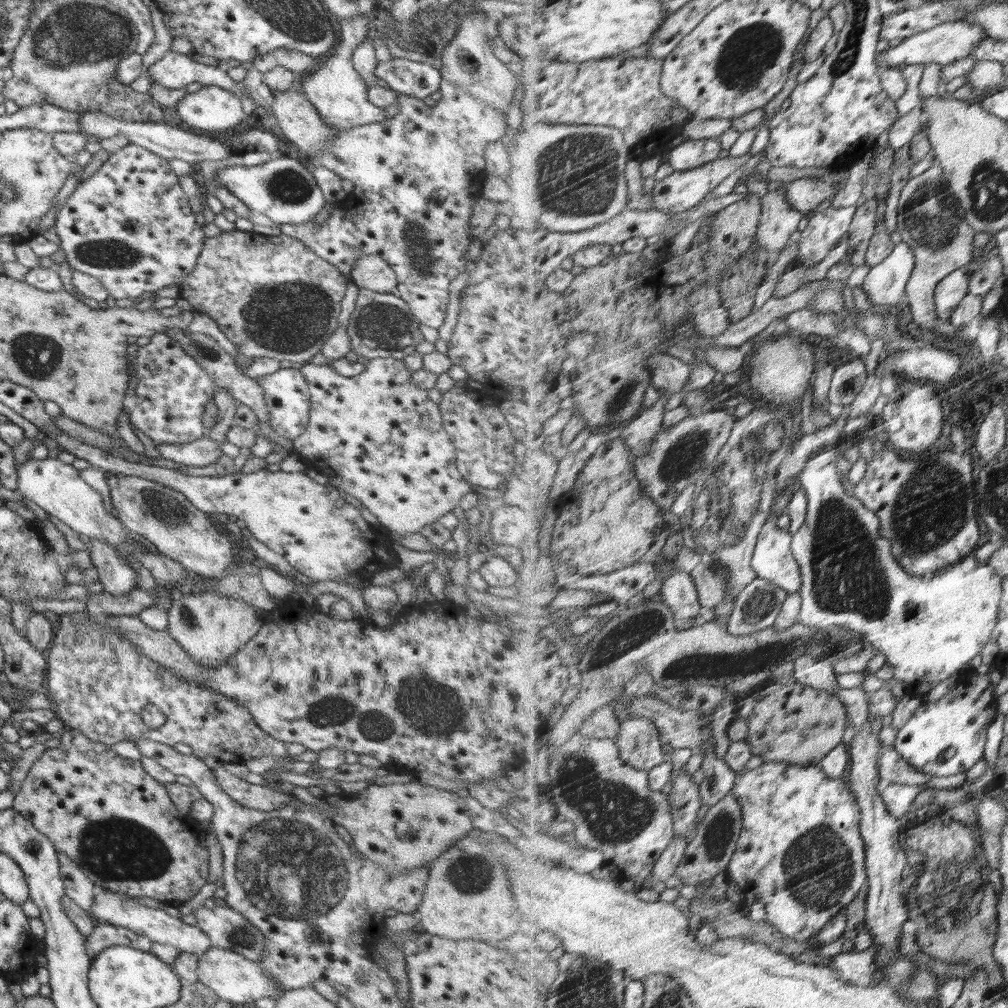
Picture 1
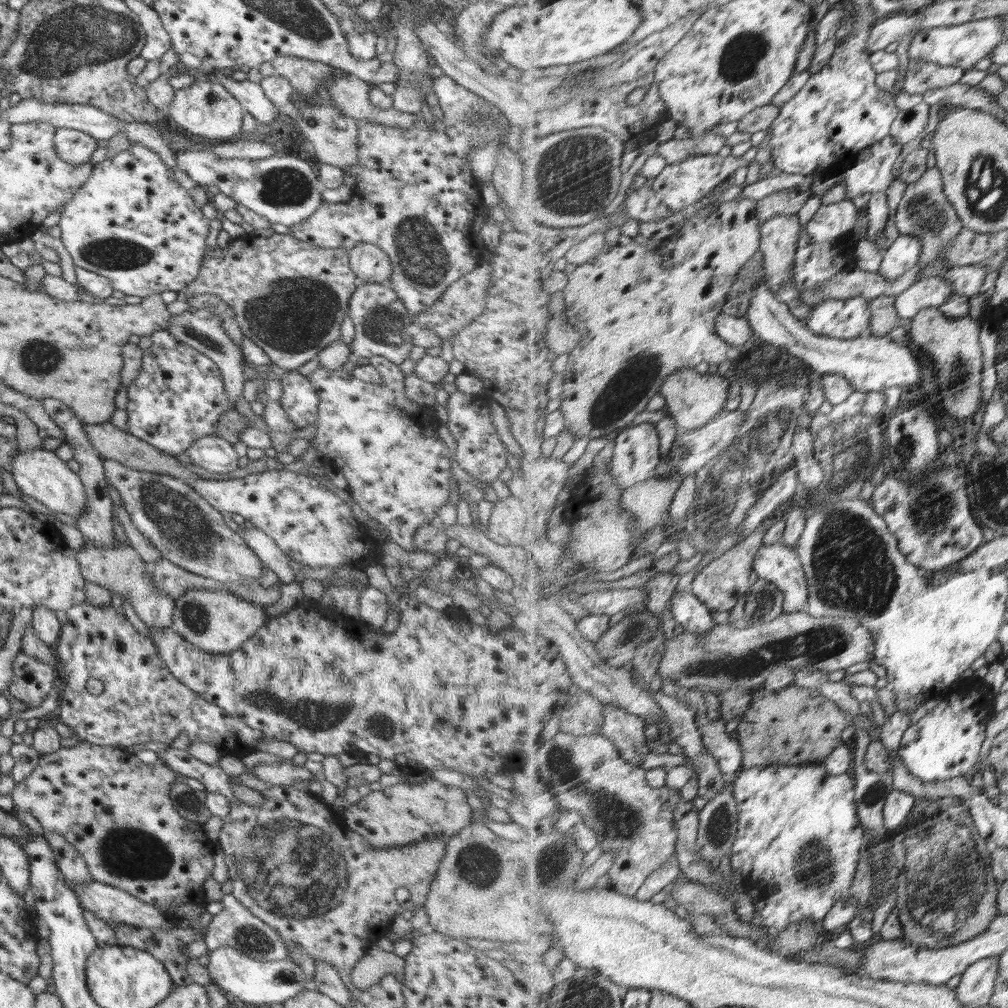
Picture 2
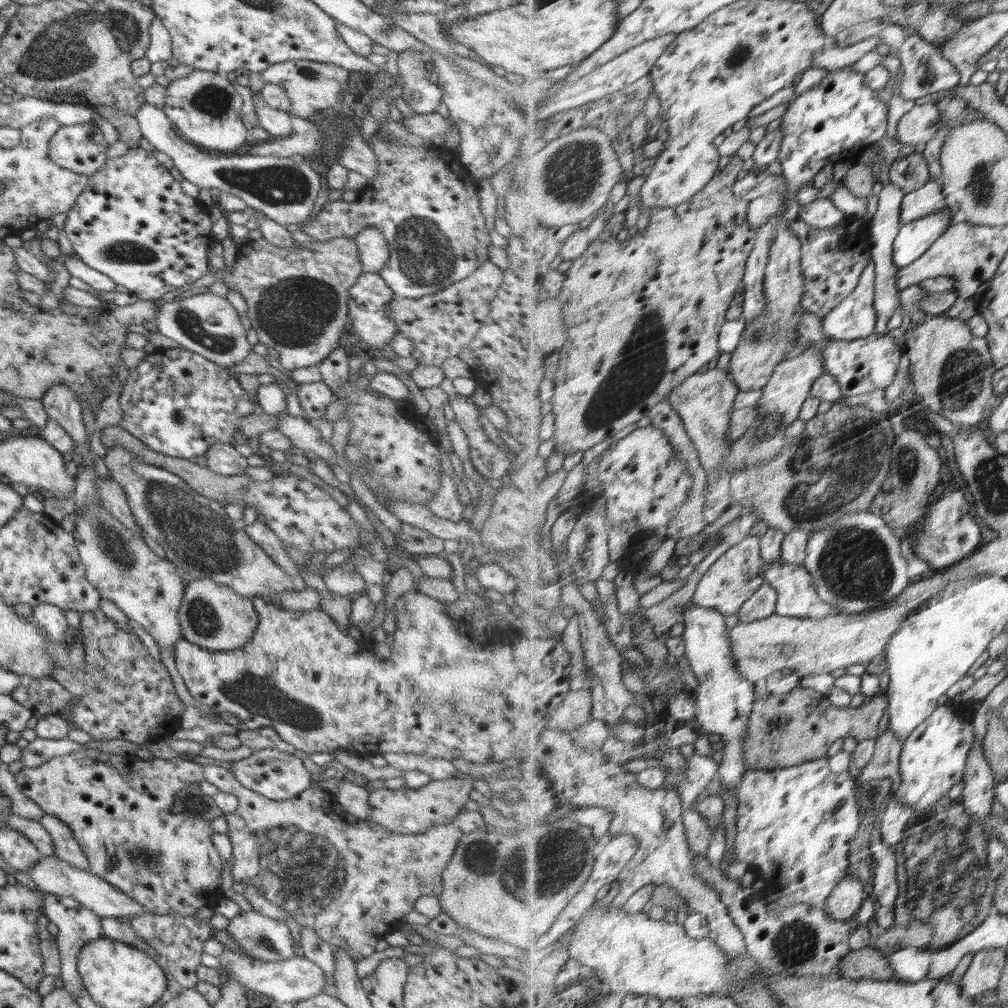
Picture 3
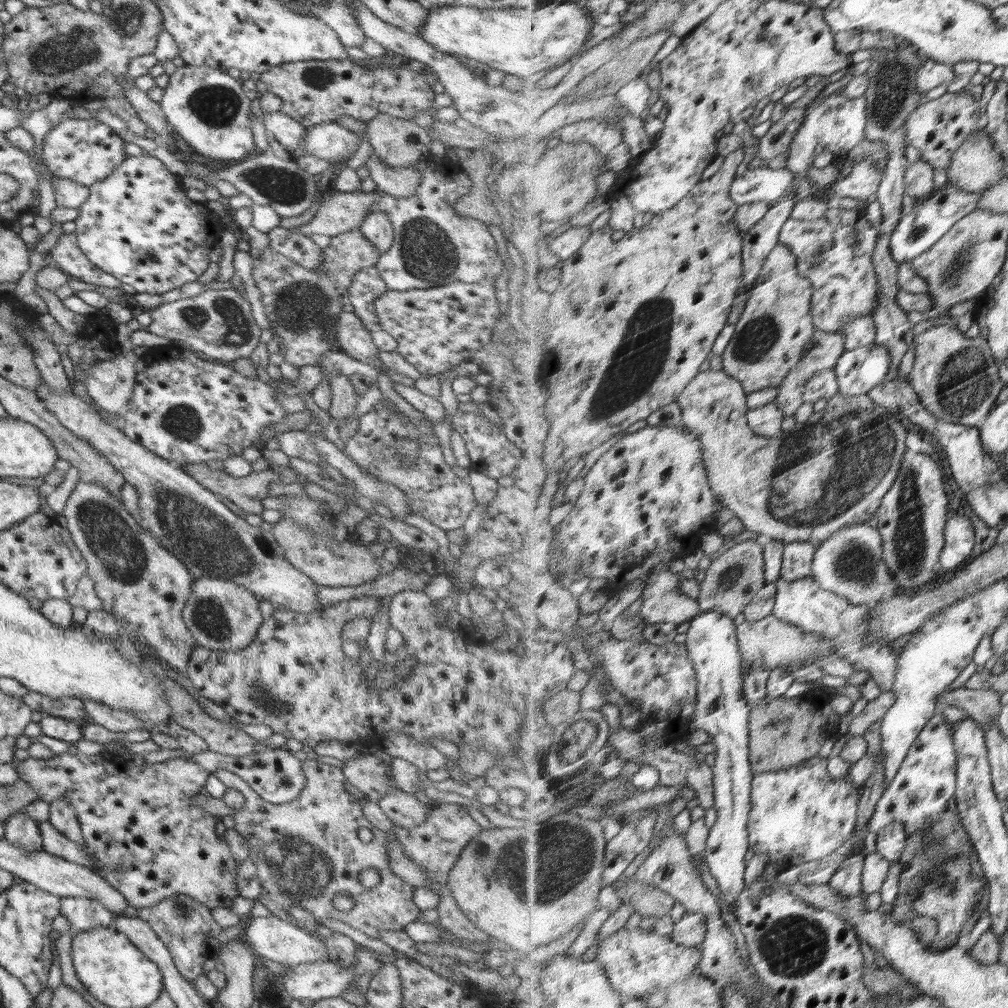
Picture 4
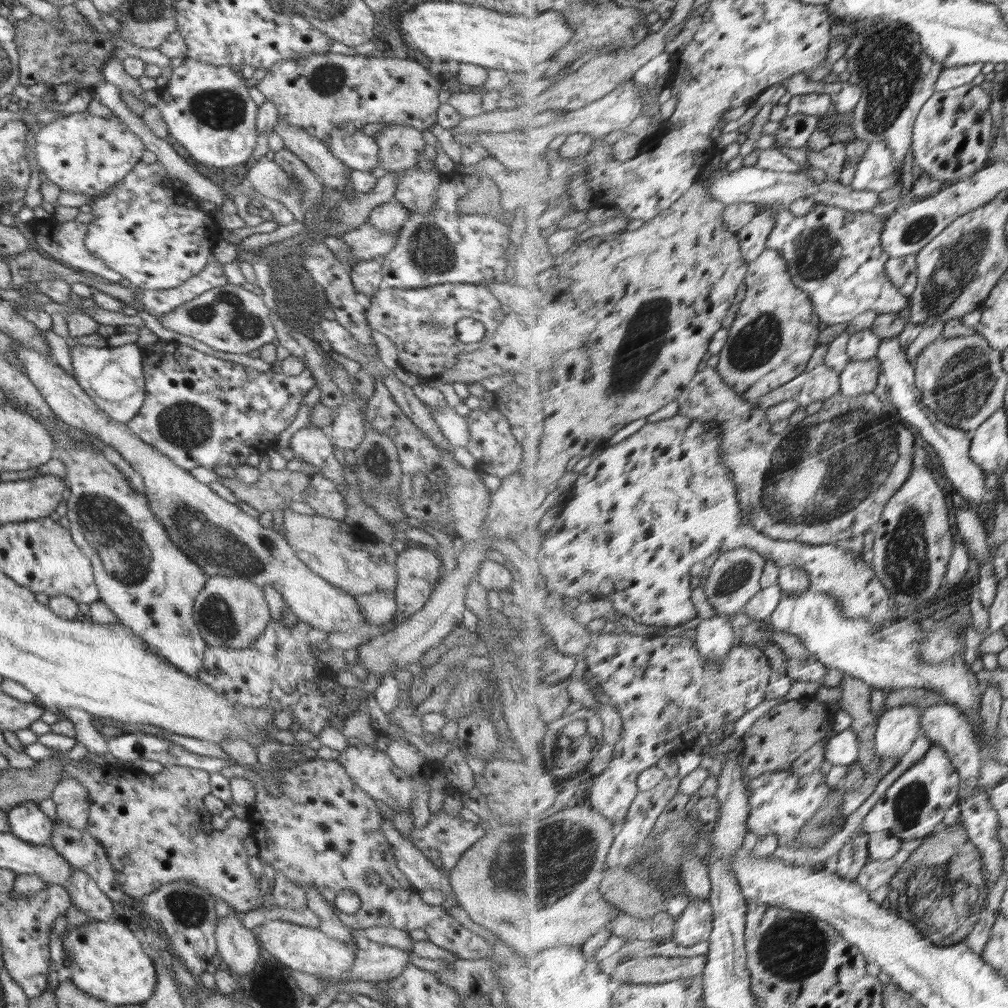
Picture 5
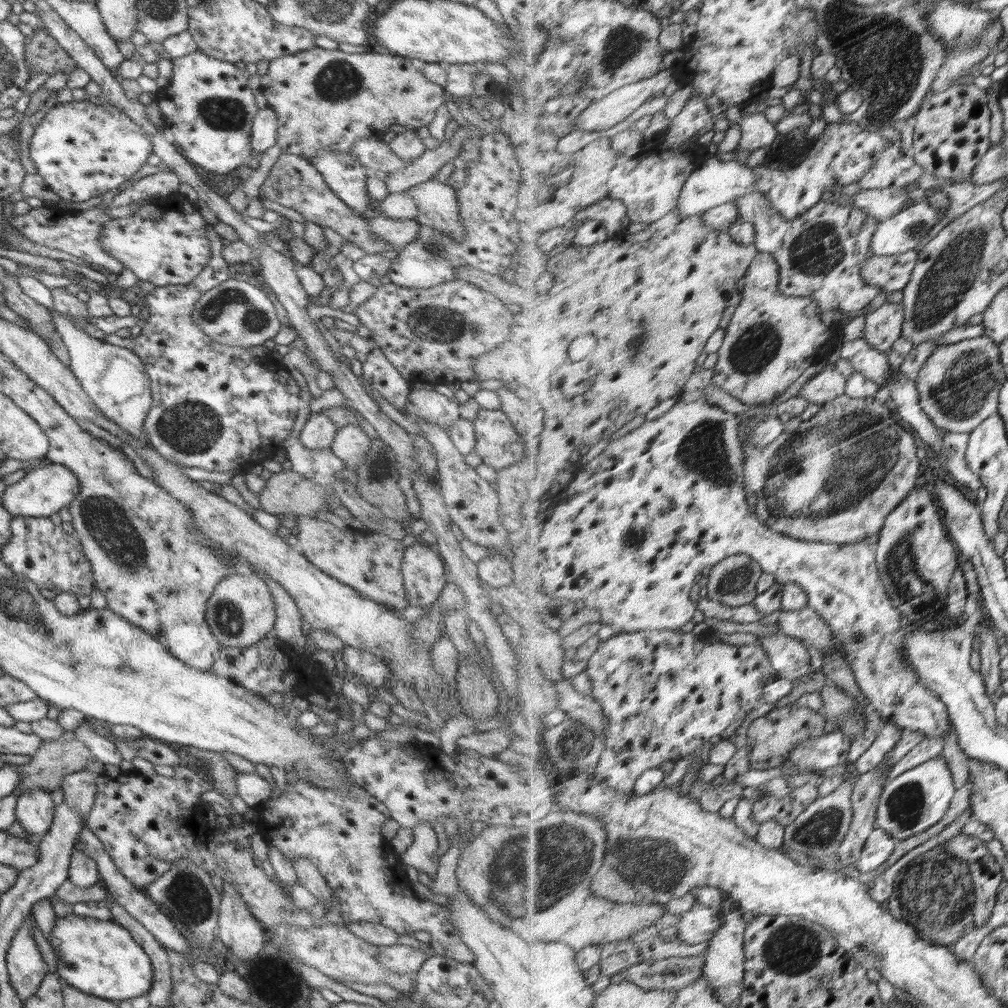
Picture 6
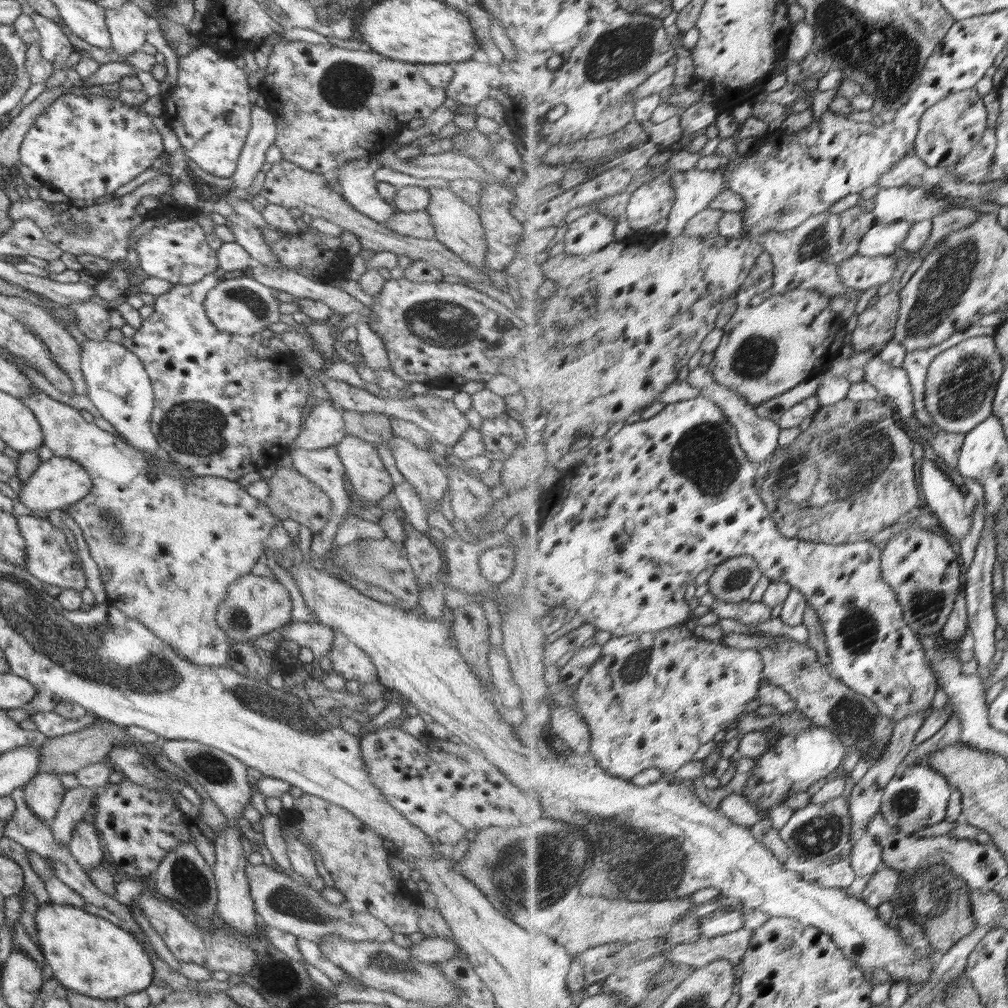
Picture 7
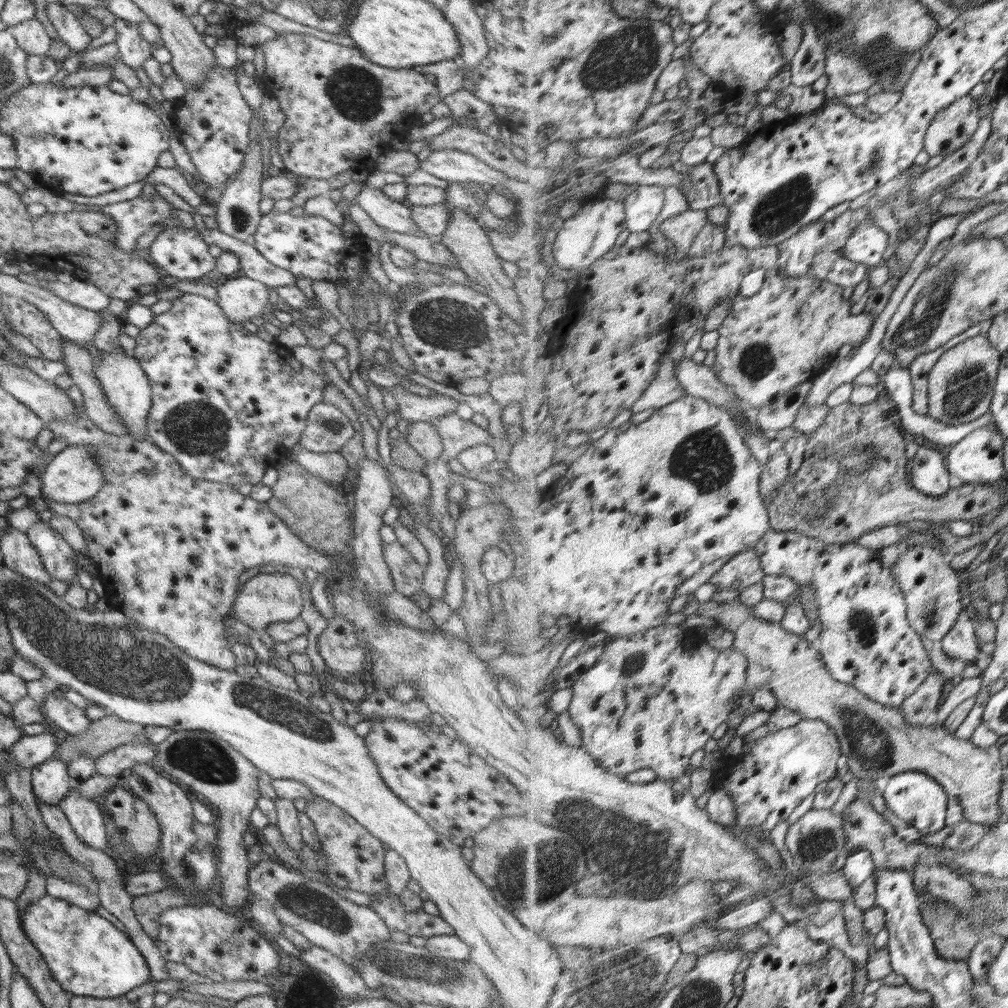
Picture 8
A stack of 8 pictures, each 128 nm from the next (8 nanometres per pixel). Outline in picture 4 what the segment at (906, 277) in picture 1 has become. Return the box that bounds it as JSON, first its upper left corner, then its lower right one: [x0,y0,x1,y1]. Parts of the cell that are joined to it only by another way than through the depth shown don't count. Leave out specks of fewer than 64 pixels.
[892,185,981,263]

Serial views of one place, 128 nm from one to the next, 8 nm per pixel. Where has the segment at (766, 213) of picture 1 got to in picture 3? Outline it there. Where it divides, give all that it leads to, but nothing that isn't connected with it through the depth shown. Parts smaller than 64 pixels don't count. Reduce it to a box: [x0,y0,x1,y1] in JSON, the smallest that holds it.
[728,220,808,391]

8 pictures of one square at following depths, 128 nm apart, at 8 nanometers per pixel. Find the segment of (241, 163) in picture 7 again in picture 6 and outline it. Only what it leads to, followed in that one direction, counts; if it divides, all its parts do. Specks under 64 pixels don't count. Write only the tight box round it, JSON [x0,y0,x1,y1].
[250,106,278,154]

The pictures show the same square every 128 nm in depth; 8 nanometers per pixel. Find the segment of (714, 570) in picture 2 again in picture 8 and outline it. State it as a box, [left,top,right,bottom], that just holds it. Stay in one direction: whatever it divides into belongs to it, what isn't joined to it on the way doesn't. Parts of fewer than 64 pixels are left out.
[709,550,767,592]

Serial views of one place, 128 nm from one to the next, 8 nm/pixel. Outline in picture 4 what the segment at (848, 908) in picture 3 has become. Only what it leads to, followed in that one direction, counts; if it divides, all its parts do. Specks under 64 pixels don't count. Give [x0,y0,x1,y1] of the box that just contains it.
[828,854,866,900]

